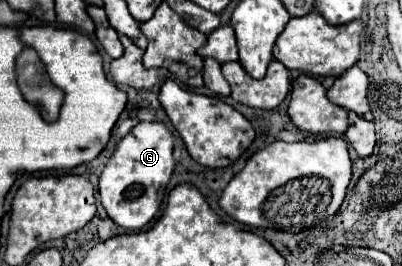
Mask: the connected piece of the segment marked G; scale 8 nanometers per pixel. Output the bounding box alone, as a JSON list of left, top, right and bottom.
[98,123,172,231]

